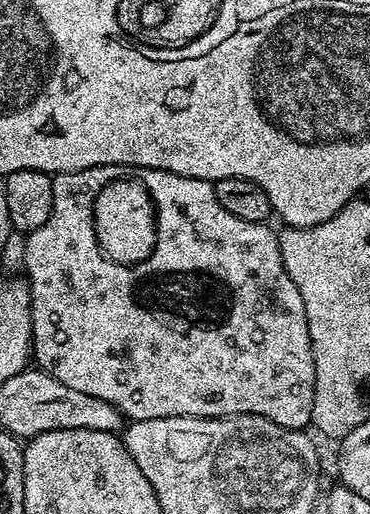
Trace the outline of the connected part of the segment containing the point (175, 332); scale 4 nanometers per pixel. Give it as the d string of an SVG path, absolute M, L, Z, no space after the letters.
M100 165L74 173L58 173L53 177L51 219L47 219L47 223L43 223L39 231L28 234L25 239L23 273L27 278L33 312L32 360L36 368L50 373L52 377L59 379L59 383L67 383L67 387L74 391L83 391L83 395L95 395L95 399L111 403L129 421L168 417L230 417L250 413L271 419L279 423L279 427L304 430L313 419L315 359L311 351L311 331L307 327L307 311L303 311L303 295L299 295L299 287L291 283L291 275L287 275L278 234L273 234L268 229L268 224L231 215L231 211L227 211L227 207L223 207L215 199L212 181L175 175L162 169L141 167L141 171L147 171L143 173L143 177L151 187L157 205L161 207L161 229L157 229L157 233L161 233L161 241L157 241L157 249L153 249L153 257L149 257L149 261L141 261L141 265L125 265L125 269L121 269L121 265L113 265L113 261L109 261L109 257L105 257L105 253L97 249L97 241L93 239L89 225L93 189L99 189L101 183L111 177L111 173L115 173L115 165Z

